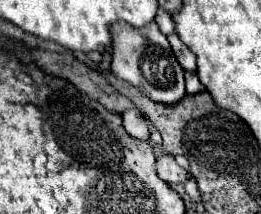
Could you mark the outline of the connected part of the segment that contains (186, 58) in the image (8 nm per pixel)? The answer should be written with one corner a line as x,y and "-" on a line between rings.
177,33
169,35
167,39
169,39
169,43
171,43
171,49
173,49
173,53
175,53
179,65
181,65
185,71
195,73
195,71
197,71
197,65
195,65
195,53
179,39

